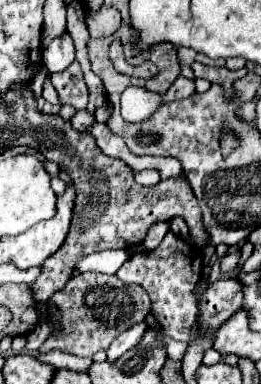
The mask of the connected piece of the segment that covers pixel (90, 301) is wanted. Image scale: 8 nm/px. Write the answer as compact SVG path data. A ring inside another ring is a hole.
M81 273L79 277L73 277L63 289L55 291L49 301L61 309L61 317L57 321L63 329L53 333L45 345L39 347L39 353L59 349L79 357L93 357L97 351L105 351L119 333L127 331L127 327L143 323L151 309L149 295L143 287L127 285L115 275L103 273Z

